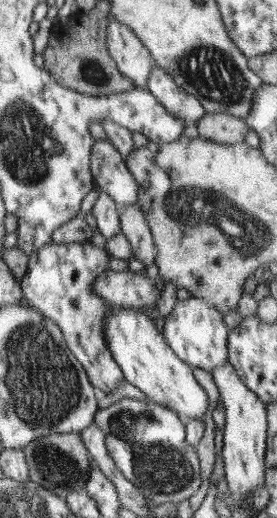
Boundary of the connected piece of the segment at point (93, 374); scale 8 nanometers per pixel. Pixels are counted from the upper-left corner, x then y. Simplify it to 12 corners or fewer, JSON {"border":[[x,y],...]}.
{"border":[[91,242],[28,256],[24,301],[61,329],[93,387],[123,375],[93,288],[111,256]]}

